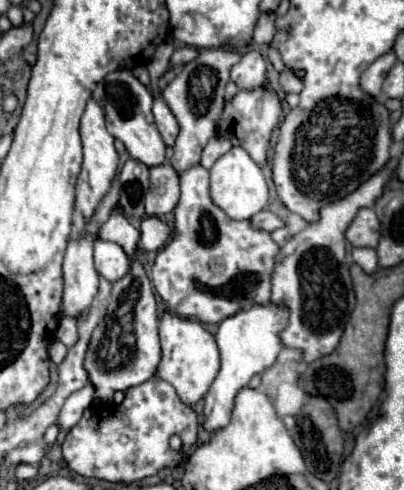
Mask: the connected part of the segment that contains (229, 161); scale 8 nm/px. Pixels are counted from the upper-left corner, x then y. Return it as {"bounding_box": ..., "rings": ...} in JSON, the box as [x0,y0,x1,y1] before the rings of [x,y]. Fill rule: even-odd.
{"bounding_box":[210,147,268,219],"rings":[[[232,147],[210,169],[210,197],[230,219],[250,219],[264,209],[268,201],[268,185],[262,169],[240,147]]]}

